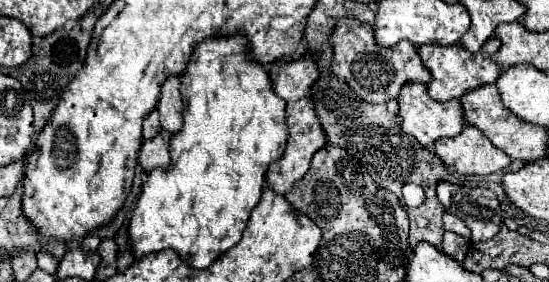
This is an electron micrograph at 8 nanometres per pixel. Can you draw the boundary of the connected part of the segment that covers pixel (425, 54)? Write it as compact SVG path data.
M498 37L488 39L482 49L478 53L470 53L468 49L464 49L460 43L456 45L422 45L420 47L420 57L424 67L432 73L432 81L428 83L428 93L430 97L434 97L436 101L450 101L450 99L460 99L464 93L488 85L488 83L496 83L496 79L502 73L502 67L494 61L494 53L500 49L500 41Z

